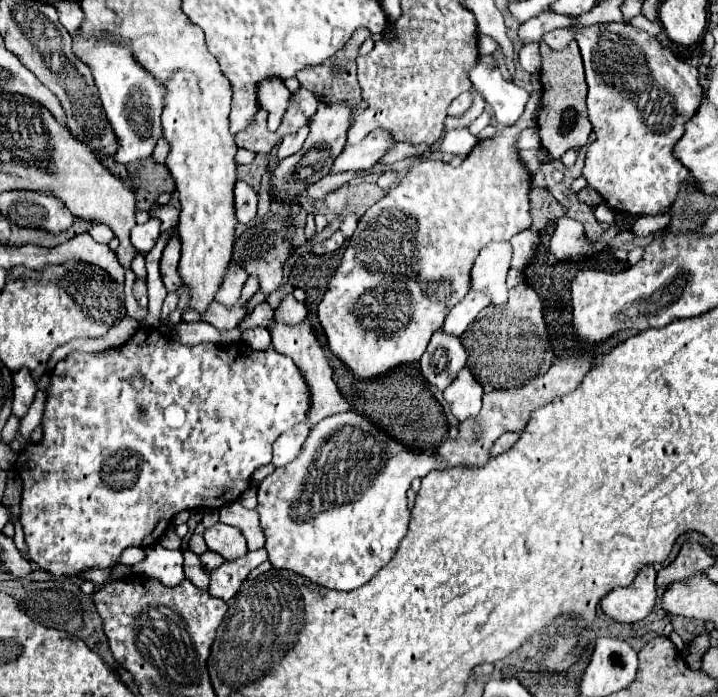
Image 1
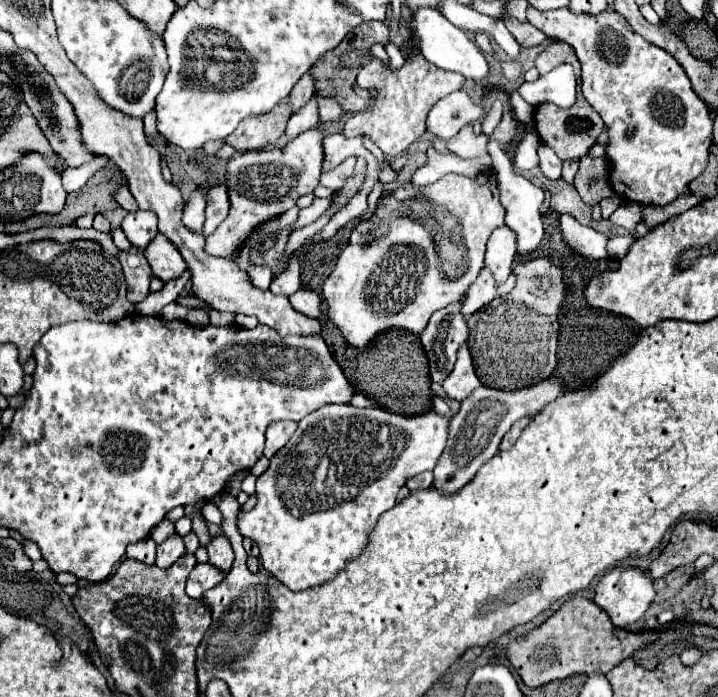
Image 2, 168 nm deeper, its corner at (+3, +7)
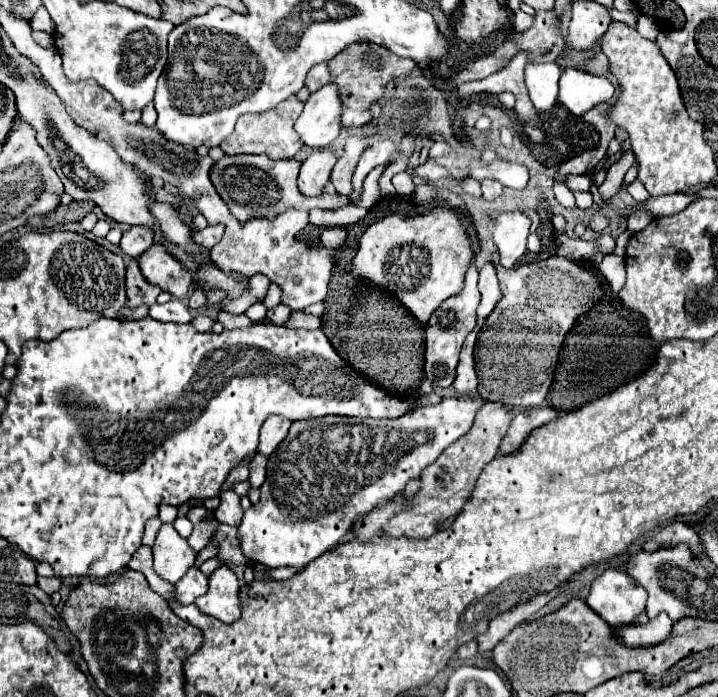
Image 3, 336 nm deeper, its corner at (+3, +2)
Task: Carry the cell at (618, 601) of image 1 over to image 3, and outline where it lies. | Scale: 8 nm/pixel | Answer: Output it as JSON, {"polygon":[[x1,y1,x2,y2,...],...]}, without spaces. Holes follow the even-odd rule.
{"polygon":[[608,569,594,579,586,603,608,625,628,623,644,611,646,589,630,575]]}

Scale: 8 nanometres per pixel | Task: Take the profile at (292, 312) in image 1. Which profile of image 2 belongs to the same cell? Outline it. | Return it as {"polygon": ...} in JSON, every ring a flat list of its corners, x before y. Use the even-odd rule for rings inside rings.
{"polygon":[[301,287,296,294,290,296,290,303,297,312,316,319,321,316,322,302,321,295,309,288]]}

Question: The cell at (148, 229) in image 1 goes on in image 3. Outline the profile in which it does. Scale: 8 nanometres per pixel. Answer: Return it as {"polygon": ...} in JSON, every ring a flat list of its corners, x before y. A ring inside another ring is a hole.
{"polygon":[[130,227,124,231,122,241,120,241,120,249,122,253,130,255,130,257,140,257,150,245,154,243,152,239,152,231,146,227]]}

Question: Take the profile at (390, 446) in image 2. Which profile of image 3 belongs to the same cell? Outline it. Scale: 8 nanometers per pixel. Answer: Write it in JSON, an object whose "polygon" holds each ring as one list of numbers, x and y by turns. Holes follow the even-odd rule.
{"polygon":[[460,395,460,397,448,397,444,399,442,403,438,405,424,405,422,409,416,409,404,417,398,417,398,419,358,419,358,417,340,417,340,415,328,415,328,417,320,417,320,419,304,419,304,421,294,421,292,427,290,427,290,433,284,437,284,441,274,449,274,453,268,457,268,465,266,465,266,481,262,485,262,493,260,493,260,501,256,505,252,505,250,509,244,511,244,517,242,517,242,523,238,525,238,537,240,537,240,545,242,545,242,551,254,559,254,561,260,561,262,565,266,567,296,567,296,569,302,569,306,567,310,561,314,561,316,557,320,557,322,553,338,547,340,543,344,543,352,533,352,521,360,515,366,515,368,511,372,511,376,505,384,503,384,501,390,501,394,499,396,495,400,495,406,487,406,483,410,479,416,479,420,477,420,473,430,465,434,463,440,453,456,441,456,437,462,437,474,423,474,417,480,409,480,405,484,405,484,399,478,397,478,395]]}

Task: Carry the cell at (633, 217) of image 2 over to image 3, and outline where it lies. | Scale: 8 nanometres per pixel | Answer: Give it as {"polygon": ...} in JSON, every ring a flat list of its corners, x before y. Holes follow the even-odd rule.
{"polygon":[[676,193,676,195,664,195,664,197,654,197,654,199,648,199,642,207,638,209,644,209,648,211,652,217,662,217,662,215,674,215,678,211,682,211,688,203,694,203,698,199,696,193]]}

